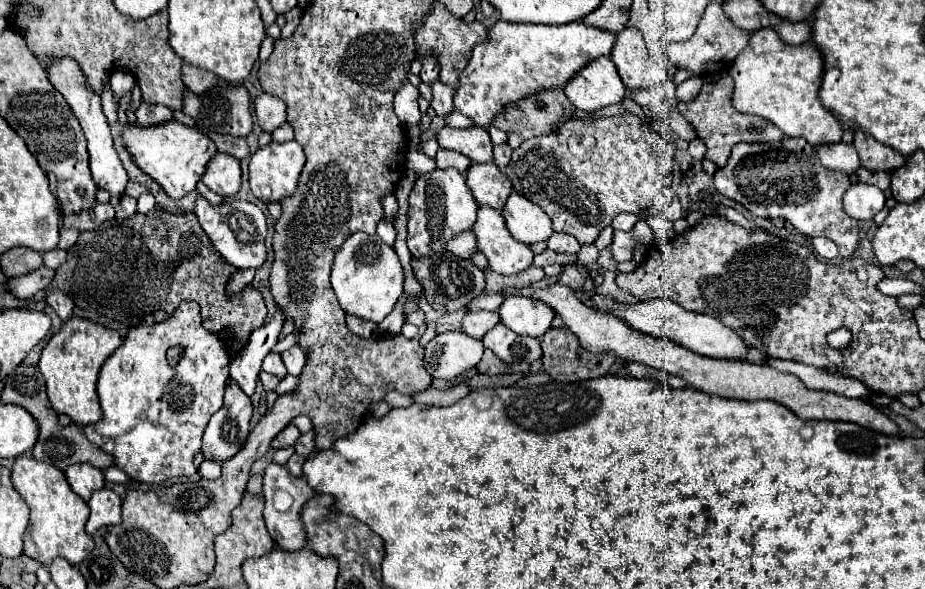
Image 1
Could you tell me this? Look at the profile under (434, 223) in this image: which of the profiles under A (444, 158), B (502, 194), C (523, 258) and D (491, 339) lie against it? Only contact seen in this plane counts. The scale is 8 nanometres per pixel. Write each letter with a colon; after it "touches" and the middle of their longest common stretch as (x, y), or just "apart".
A: touches (451, 167)
B: touches (470, 191)
C: touches (476, 218)
D: apart

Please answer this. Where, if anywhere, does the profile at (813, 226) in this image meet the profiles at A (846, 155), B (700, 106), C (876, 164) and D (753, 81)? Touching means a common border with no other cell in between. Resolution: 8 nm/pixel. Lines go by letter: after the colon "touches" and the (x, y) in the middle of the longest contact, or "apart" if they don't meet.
A: touches (828, 167)
B: touches (750, 142)
C: apart
D: touches (803, 139)

